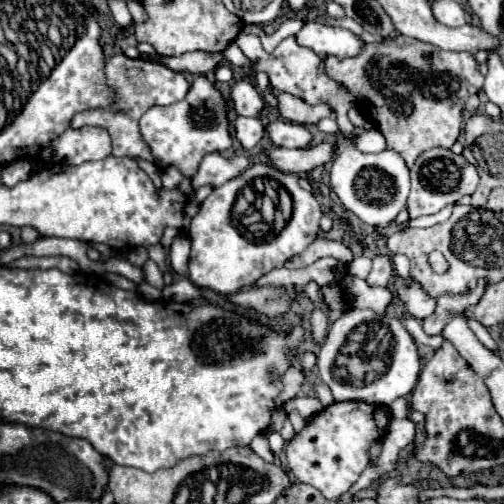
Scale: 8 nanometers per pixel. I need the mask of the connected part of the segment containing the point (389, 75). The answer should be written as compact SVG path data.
M404 35L386 39L382 43L370 43L354 59L340 61L336 57L326 57L326 73L352 91L352 95L356 97L356 107L362 111L362 115L376 123L380 133L386 137L386 149L398 151L408 167L414 165L422 151L434 147L452 149L460 135L464 103L472 93L478 93L482 89L484 81L482 73L476 69L476 59L472 53L444 51L430 43L422 43Z

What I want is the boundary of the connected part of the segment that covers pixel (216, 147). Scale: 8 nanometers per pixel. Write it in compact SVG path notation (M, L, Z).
M198 77L192 83L184 101L168 107L148 109L140 119L140 133L150 145L154 157L158 159L158 165L176 165L186 177L192 177L198 171L204 155L214 151L226 151L232 147L226 119L226 103L206 77Z

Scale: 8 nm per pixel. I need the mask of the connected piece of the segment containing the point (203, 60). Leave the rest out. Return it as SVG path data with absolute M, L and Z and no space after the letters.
M192 51L192 53L184 53L180 57L162 57L162 61L168 69L180 71L180 73L188 71L194 75L214 71L222 59L224 59L222 53L208 53L208 51Z

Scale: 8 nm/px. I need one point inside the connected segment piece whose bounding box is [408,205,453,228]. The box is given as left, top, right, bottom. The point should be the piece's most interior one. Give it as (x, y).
(425, 221)

